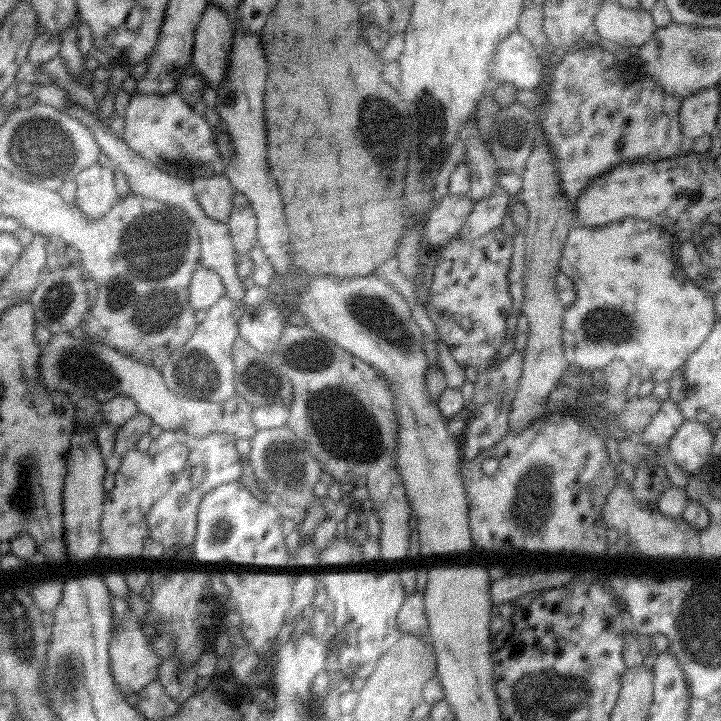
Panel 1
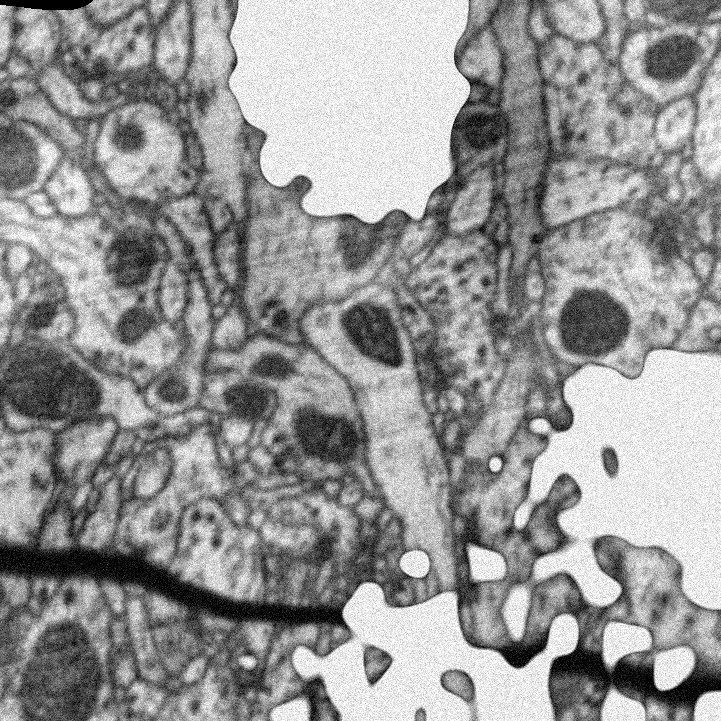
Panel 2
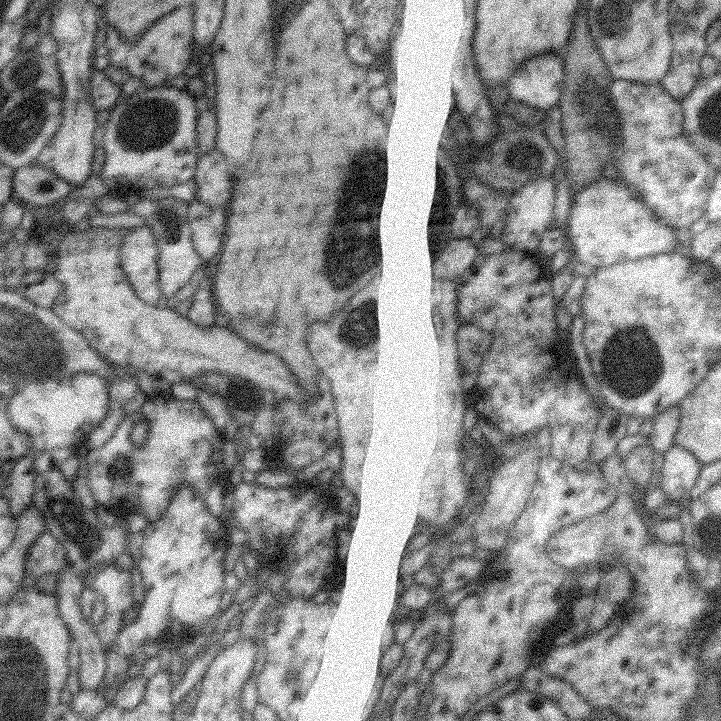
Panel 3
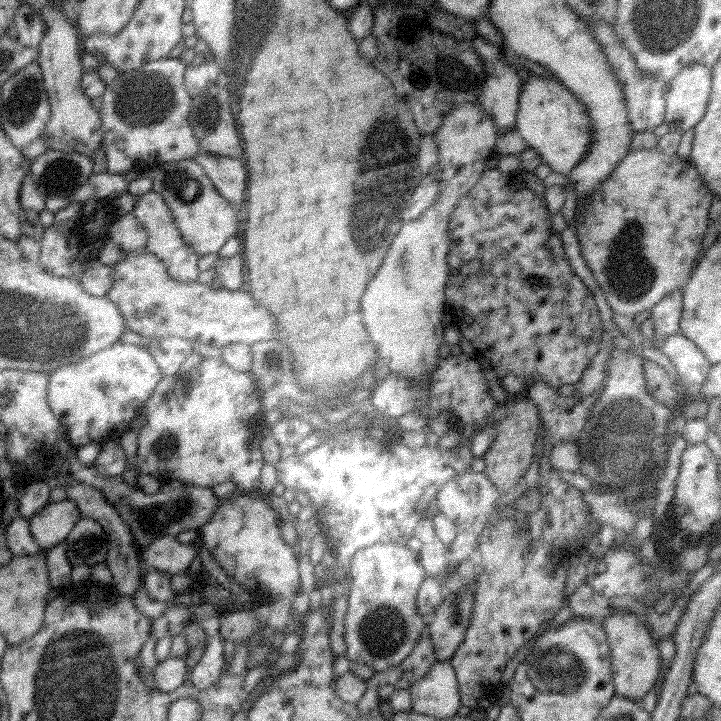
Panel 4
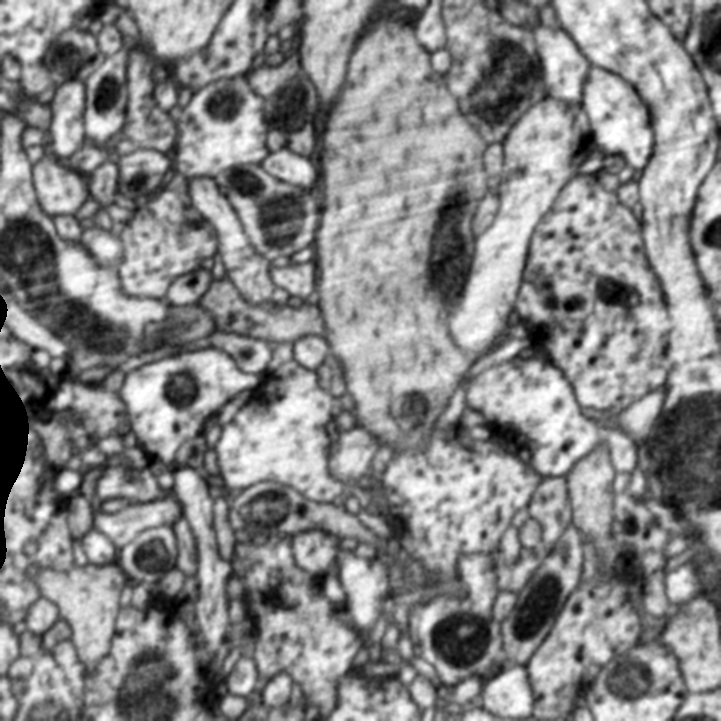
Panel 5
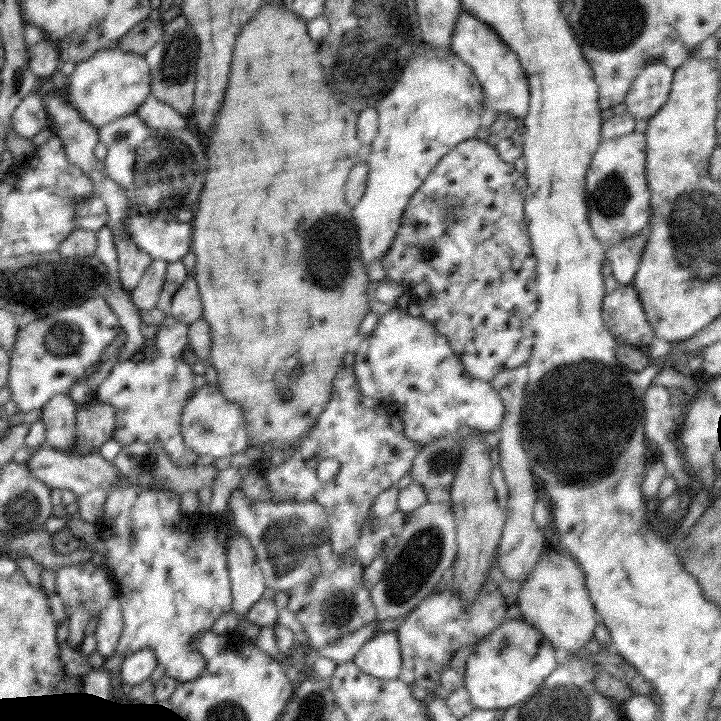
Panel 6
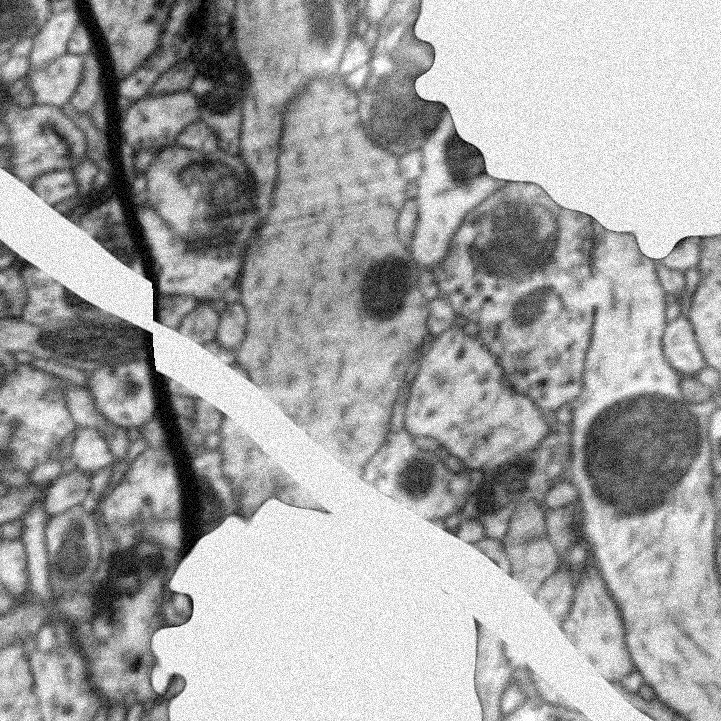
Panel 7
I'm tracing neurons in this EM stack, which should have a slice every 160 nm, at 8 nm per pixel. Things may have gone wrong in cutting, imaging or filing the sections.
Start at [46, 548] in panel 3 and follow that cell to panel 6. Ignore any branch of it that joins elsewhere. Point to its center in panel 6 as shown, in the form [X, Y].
[21, 503]

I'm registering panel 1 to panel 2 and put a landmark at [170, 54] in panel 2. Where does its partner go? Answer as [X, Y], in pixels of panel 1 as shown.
[196, 40]

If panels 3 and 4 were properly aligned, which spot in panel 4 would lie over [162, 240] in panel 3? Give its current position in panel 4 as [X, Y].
[192, 212]

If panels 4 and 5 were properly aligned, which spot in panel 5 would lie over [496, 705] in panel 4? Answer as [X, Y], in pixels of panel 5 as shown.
[571, 713]

